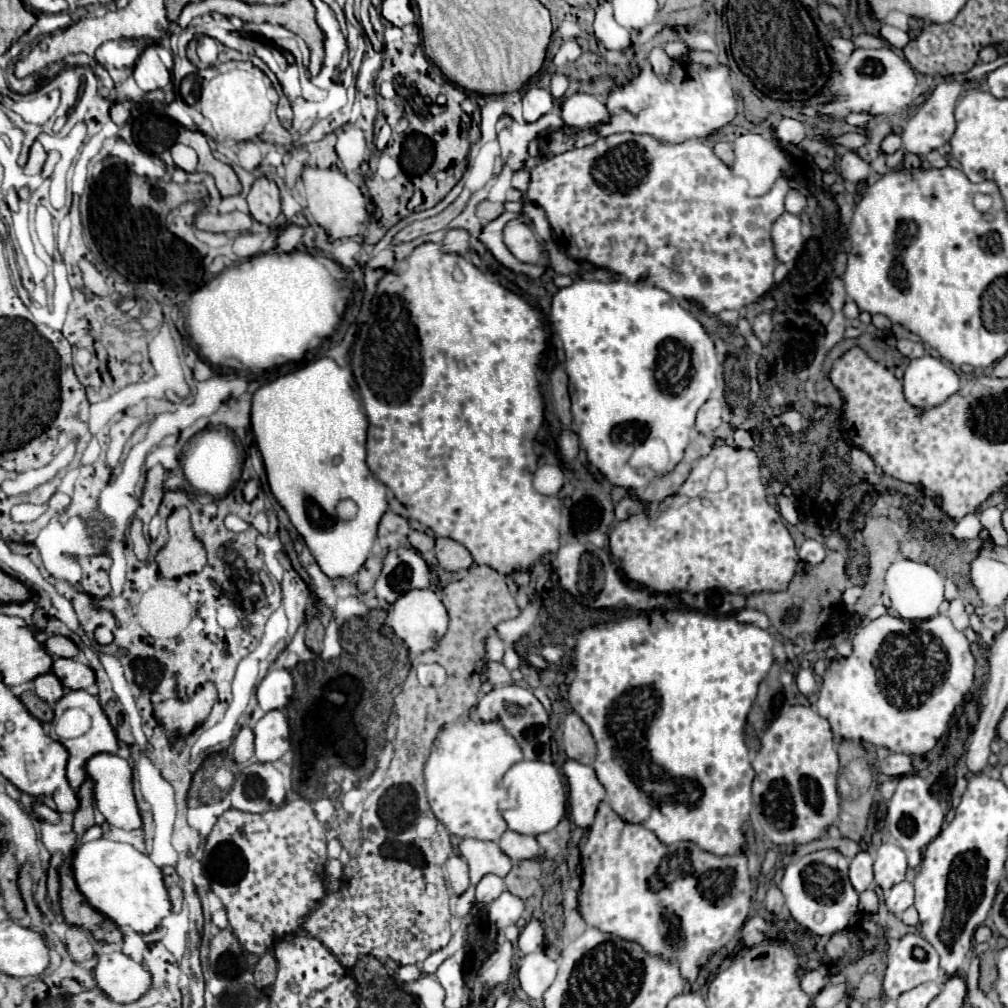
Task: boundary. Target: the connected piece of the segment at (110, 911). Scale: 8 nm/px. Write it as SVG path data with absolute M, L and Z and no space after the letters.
M108 837L82 843L74 851L72 871L78 891L90 903L90 907L106 915L118 927L130 927L136 933L150 933L166 915L170 915L172 905L162 871L150 861L146 853L140 853L128 843L112 841Z

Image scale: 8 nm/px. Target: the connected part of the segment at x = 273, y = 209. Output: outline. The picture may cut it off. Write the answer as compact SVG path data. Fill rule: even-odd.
M258 177L248 193L250 215L260 223L272 223L280 215L280 193L274 181Z

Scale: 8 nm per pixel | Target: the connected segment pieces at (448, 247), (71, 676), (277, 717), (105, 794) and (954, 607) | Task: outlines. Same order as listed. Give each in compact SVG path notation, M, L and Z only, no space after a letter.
M450 229L442 241L442 251L444 253L456 253L456 255L462 255L466 257L470 253L470 247L468 247L468 239L470 235L462 229Z
M56 657L52 661L52 673L60 679L64 689L88 689L94 685L94 673L90 673L90 667L76 659Z
M270 711L266 713L256 725L254 725L254 749L256 759L260 763L272 763L278 761L288 749L288 721L282 711Z
M98 753L86 761L88 777L94 781L94 807L106 817L106 821L114 827L134 831L142 827L140 811L136 807L134 791L132 791L132 767L126 759L112 753Z
M954 599L950 603L950 609L948 609L948 617L952 619L954 627L964 631L968 627L968 613L964 611L964 601L962 599Z

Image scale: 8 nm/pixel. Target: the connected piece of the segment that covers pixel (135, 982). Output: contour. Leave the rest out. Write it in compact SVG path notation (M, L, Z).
M124 953L100 955L94 967L98 989L114 1003L134 1003L150 987L150 973Z

